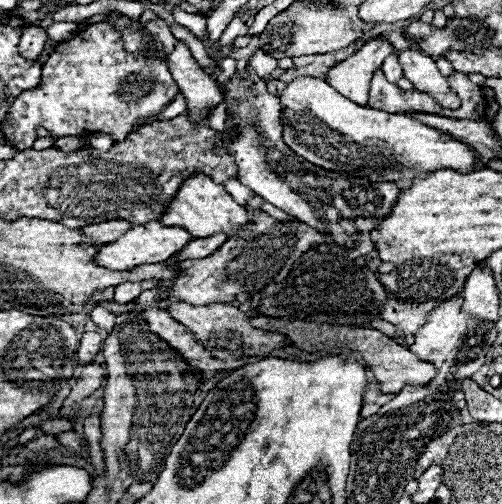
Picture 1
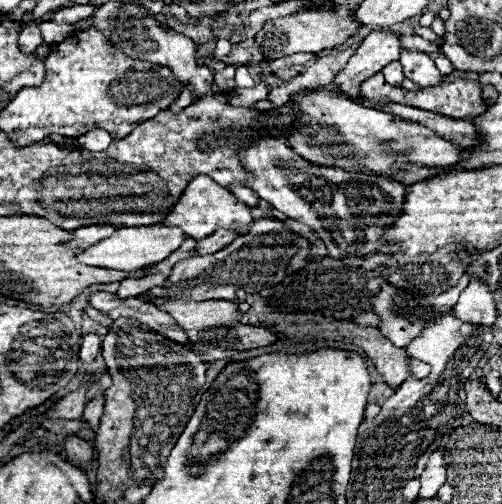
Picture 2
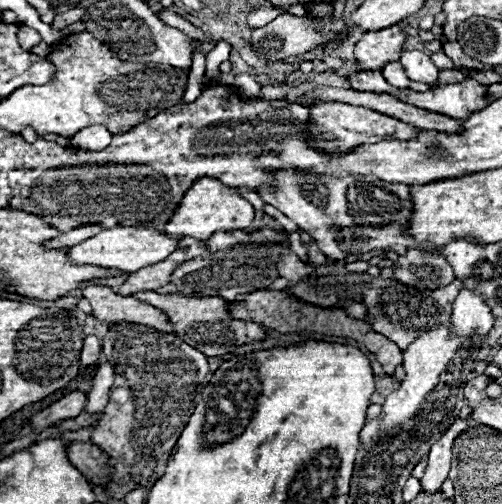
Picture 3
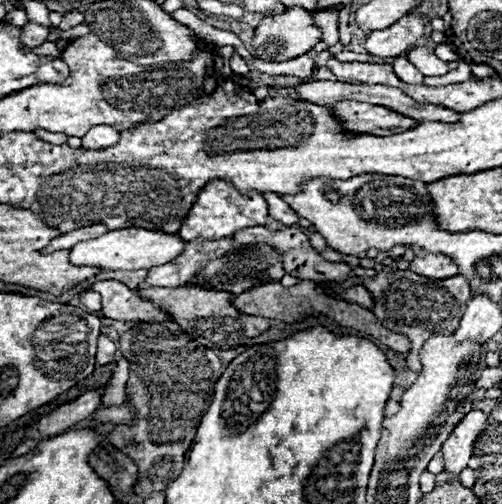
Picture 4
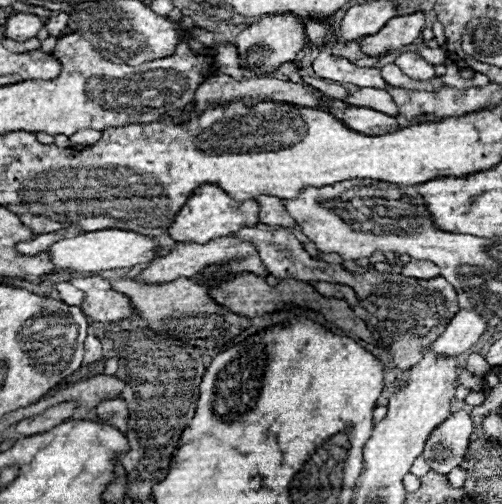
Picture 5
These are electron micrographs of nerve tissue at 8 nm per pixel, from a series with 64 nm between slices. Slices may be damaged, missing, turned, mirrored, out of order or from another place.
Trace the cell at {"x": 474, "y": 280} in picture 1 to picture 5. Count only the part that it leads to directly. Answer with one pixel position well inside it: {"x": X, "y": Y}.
{"x": 466, "y": 329}

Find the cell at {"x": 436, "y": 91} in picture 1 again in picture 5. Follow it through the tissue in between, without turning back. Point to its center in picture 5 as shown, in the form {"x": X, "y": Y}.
{"x": 411, "y": 63}

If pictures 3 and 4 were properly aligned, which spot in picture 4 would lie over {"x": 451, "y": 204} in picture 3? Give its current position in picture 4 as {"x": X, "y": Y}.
{"x": 463, "y": 199}

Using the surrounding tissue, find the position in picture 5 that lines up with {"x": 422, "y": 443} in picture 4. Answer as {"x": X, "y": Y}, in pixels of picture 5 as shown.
{"x": 407, "y": 447}

